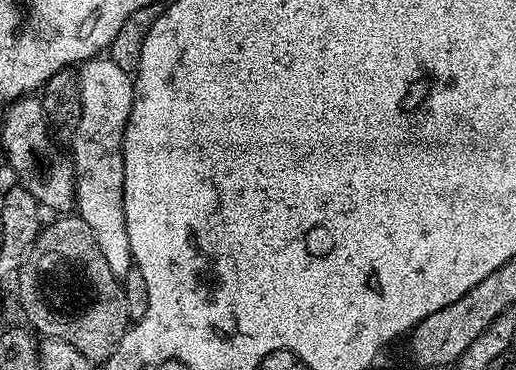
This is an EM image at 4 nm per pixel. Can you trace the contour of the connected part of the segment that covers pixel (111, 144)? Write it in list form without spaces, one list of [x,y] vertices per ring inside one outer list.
[[[108,58],[85,61],[77,69],[76,75],[83,104],[82,123],[72,141],[76,214],[84,222],[88,222],[92,234],[96,234],[96,243],[100,246],[100,251],[104,253],[104,259],[108,261],[112,274],[124,278],[128,274],[129,268],[134,266],[132,246],[128,246],[128,230],[124,222],[124,154],[122,153],[124,130],[128,118],[132,114],[134,82],[131,73],[116,66],[116,62],[112,62]]]

